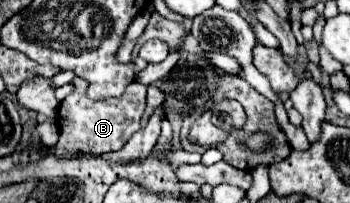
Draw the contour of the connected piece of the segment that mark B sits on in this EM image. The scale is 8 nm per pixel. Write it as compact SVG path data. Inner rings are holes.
M78 76L72 82L76 84L76 90L62 100L62 106L58 110L60 140L56 144L56 154L102 154L122 149L129 138L140 129L140 118L146 108L146 86L134 82L120 98L90 100L86 98L88 82L84 82L84 78Z

